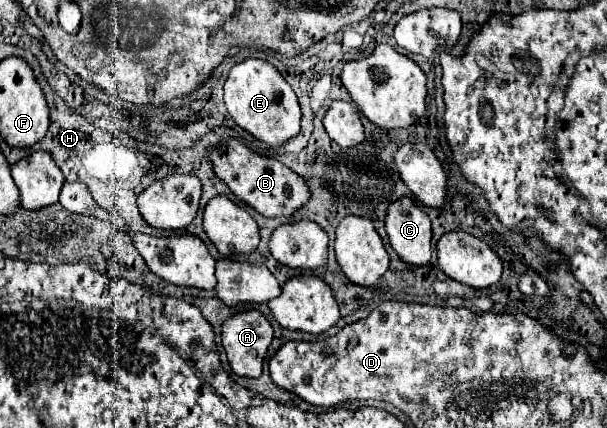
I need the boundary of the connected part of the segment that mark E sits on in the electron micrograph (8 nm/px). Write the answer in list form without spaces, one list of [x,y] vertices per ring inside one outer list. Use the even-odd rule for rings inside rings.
[[[247,58],[229,70],[225,80],[225,104],[237,126],[269,146],[279,146],[299,134],[301,110],[295,92],[281,72],[267,60]]]

